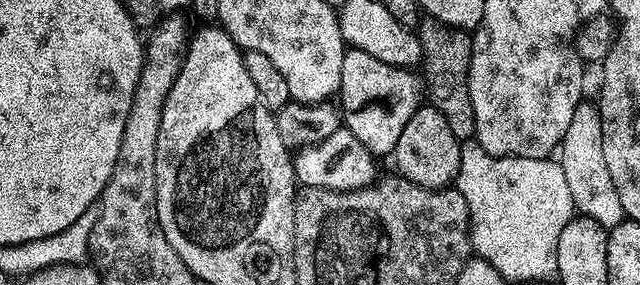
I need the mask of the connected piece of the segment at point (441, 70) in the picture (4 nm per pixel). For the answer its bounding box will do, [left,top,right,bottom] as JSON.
[417,20,476,141]

